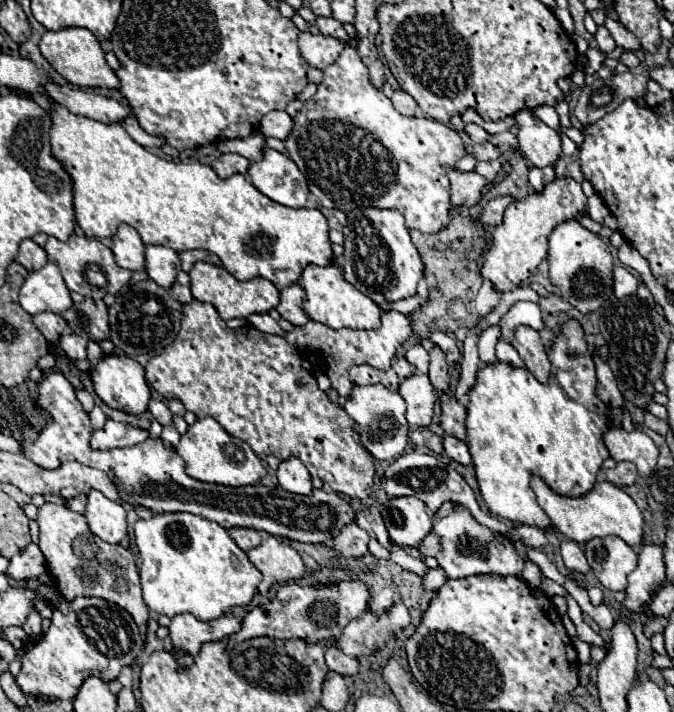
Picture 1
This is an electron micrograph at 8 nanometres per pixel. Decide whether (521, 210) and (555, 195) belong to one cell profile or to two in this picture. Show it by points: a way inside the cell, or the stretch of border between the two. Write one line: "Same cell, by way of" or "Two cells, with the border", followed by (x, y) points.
Same cell, by way of (538, 206)

